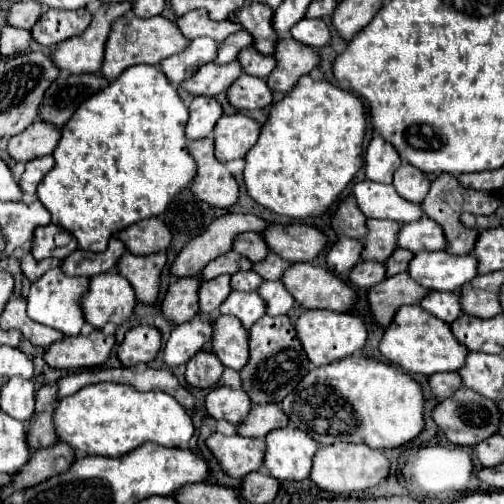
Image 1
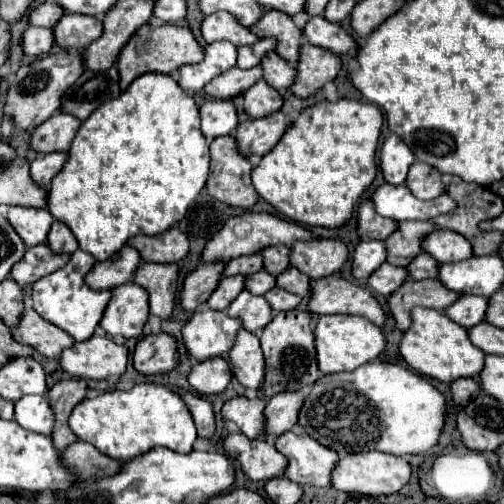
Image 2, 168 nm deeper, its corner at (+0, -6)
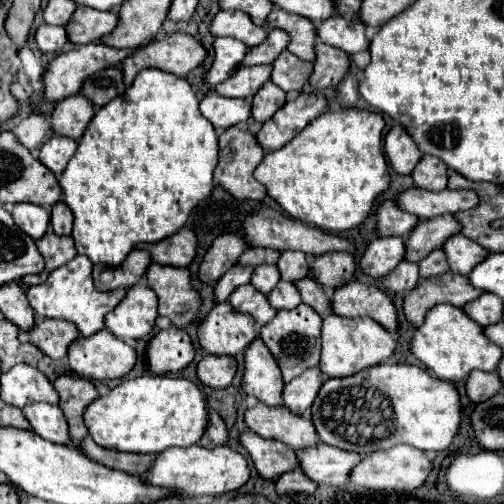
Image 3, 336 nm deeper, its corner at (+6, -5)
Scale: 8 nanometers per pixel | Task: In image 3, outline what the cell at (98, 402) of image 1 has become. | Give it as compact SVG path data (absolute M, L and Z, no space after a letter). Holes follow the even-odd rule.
M148 374L124 380L84 410L84 424L96 444L136 454L158 454L170 446L188 448L200 440L206 422L206 396L192 382Z

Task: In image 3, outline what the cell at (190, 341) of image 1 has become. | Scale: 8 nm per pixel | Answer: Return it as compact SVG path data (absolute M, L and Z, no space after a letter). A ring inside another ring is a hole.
M228 302L216 304L198 320L198 342L208 354L236 356L256 336L252 316L248 318L248 314L236 312Z

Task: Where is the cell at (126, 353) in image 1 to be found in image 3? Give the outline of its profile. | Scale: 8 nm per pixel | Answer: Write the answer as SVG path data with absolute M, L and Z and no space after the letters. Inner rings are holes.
M168 328L154 334L146 350L146 370L152 374L168 374L186 368L194 358L188 334L180 328Z

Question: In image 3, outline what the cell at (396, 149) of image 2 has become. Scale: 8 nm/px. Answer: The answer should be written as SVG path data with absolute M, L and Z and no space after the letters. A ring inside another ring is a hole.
M398 124L392 126L390 132L386 134L384 150L386 150L386 156L388 156L394 172L398 172L398 174L410 174L422 156L420 150L416 148L414 140Z

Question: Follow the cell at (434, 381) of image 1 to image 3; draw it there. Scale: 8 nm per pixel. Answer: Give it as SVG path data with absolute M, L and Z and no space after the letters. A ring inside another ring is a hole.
M472 370L472 374L466 378L464 388L466 388L466 396L470 398L470 402L478 404L494 396L500 390L500 378L496 372Z

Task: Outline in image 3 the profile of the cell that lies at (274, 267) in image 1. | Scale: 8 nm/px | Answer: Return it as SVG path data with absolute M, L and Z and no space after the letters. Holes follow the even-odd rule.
M302 278L300 282L294 282L294 286L298 288L304 304L312 306L322 316L330 312L330 298L324 294L318 282L314 282L312 278Z

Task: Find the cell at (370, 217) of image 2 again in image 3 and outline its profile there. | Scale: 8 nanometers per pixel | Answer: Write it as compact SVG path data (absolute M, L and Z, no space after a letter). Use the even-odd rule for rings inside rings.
M386 200L376 210L376 234L378 236L408 236L404 230L412 230L416 226L418 218L412 214L404 214L398 210L392 200Z

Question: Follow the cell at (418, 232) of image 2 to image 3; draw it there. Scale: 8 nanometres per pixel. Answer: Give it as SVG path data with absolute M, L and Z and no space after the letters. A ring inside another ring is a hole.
M436 216L430 220L420 220L416 228L408 234L404 240L406 244L406 262L420 262L426 258L432 250L440 248L446 238L460 232L460 224L454 220L454 216Z

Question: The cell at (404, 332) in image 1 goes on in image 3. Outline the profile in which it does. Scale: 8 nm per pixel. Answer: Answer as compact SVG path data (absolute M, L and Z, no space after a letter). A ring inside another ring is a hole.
M440 304L432 306L428 310L424 324L416 328L410 352L440 380L448 382L460 382L468 376L470 370L482 370L482 372L494 372L498 366L498 360L502 358L502 348L492 344L484 332L482 326L472 322L462 308L456 308L452 304Z

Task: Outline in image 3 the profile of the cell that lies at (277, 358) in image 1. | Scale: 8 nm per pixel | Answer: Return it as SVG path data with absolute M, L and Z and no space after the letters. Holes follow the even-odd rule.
M300 304L292 310L278 310L276 318L272 322L268 322L266 326L262 326L260 338L264 340L264 344L268 346L268 350L276 358L286 384L290 380L294 380L296 376L300 376L304 370L318 366L318 360L320 360L320 326L322 326L322 318L306 304Z

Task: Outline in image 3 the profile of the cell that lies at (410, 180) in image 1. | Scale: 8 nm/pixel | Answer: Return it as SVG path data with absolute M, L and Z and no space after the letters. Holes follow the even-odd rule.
M422 156L420 162L416 164L416 168L412 170L412 178L414 178L414 186L438 192L438 190L446 188L448 168L436 156Z

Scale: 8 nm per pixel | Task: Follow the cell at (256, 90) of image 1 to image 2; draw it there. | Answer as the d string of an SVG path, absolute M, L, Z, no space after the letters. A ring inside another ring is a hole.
M260 79L254 87L250 87L250 91L244 93L244 109L250 117L256 119L280 111L282 103L284 103L282 95L274 87L270 87L264 79Z

